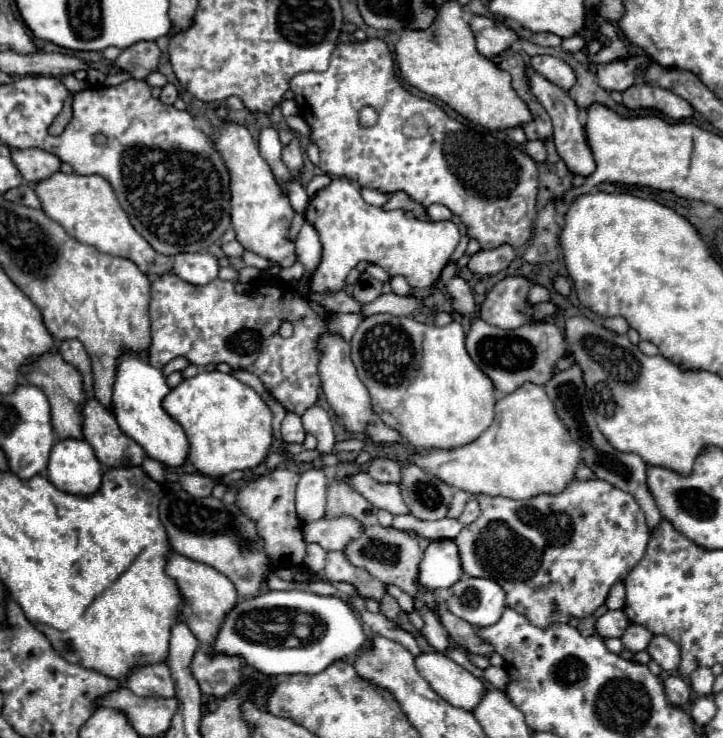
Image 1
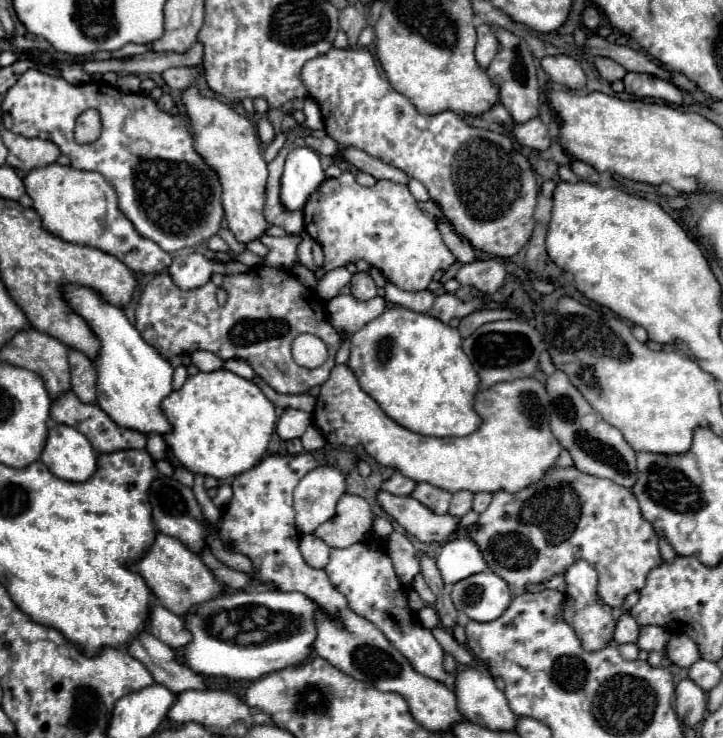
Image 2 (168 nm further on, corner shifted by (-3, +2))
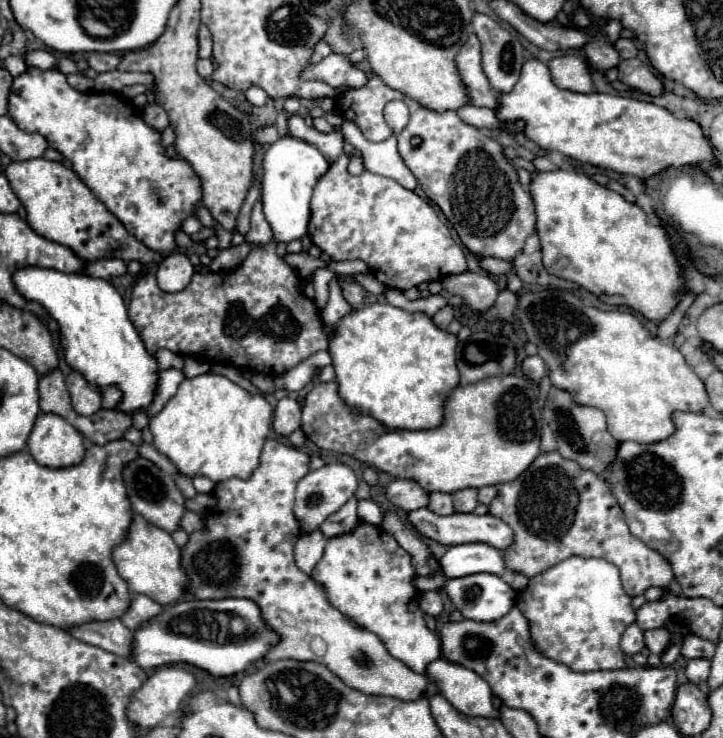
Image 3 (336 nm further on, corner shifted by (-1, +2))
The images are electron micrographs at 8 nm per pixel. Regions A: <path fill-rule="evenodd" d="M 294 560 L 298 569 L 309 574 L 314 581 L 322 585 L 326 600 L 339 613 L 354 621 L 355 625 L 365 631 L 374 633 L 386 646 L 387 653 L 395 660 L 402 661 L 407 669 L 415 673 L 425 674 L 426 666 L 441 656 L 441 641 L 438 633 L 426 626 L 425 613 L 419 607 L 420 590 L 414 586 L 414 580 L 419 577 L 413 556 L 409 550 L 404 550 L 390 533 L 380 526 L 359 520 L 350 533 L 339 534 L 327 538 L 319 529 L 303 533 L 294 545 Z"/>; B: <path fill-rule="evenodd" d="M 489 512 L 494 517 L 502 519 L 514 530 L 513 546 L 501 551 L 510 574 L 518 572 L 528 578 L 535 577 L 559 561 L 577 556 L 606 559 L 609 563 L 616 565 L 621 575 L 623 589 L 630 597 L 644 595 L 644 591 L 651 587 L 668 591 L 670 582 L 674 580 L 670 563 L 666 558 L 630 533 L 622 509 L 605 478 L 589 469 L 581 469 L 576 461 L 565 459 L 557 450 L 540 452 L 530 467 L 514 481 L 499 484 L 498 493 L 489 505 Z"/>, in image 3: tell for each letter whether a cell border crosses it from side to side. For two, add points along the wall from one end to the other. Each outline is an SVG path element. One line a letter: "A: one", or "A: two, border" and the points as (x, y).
A: two, border (327, 538), (322, 549), (322, 555), (309, 574)
B: one

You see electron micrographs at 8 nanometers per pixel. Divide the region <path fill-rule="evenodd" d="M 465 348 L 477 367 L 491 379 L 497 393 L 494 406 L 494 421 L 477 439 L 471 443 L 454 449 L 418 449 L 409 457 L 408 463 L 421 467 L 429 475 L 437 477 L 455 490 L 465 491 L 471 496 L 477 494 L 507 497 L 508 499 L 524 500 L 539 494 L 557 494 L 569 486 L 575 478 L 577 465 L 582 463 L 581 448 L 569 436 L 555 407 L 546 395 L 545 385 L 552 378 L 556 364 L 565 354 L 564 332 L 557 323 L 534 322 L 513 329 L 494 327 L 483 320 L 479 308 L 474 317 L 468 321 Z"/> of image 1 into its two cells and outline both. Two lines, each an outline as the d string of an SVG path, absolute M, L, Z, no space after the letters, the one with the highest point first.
M479 308L468 321L465 348L477 367L491 379L497 395L513 393L523 383L545 385L552 378L556 364L565 354L564 332L557 323L534 322L513 329L494 327L483 320Z
M523 383L513 393L497 396L494 406L494 421L477 439L454 449L418 449L409 457L408 463L421 467L429 475L437 477L455 490L477 494L524 500L539 494L557 494L569 486L575 478L577 465L582 463L581 448L569 436L555 407L546 395L545 388L535 383Z

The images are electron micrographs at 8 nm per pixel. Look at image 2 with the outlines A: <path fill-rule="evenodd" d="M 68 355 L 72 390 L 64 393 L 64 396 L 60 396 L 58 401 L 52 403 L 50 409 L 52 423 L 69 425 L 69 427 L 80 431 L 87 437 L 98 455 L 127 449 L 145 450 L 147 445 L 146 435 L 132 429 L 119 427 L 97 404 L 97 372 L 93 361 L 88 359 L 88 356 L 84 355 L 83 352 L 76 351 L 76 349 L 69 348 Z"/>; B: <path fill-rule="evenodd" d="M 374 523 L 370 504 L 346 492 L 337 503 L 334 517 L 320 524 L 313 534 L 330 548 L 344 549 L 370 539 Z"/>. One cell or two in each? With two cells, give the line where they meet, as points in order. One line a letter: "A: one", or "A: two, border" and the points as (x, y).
A: two, border (71, 391), (83, 402), (96, 402)
B: one

